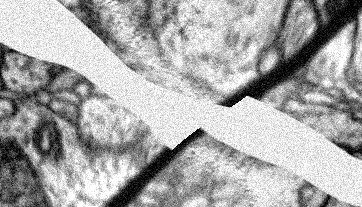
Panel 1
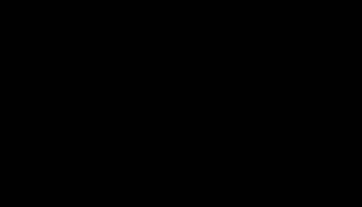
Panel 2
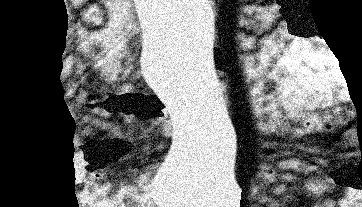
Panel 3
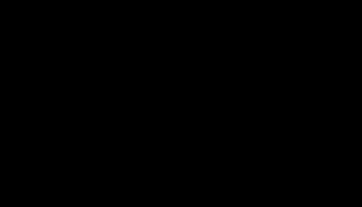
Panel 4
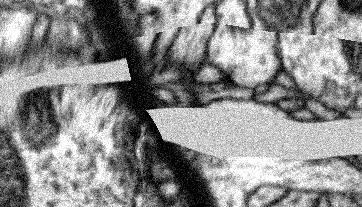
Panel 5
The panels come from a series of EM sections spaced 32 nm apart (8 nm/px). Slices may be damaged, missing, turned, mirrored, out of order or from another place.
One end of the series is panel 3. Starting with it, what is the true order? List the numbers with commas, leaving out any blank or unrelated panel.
3, 1, 5

